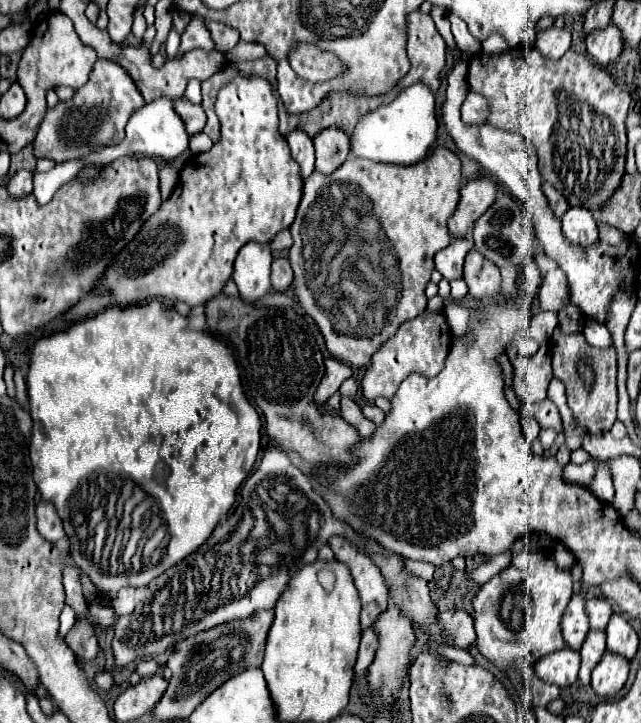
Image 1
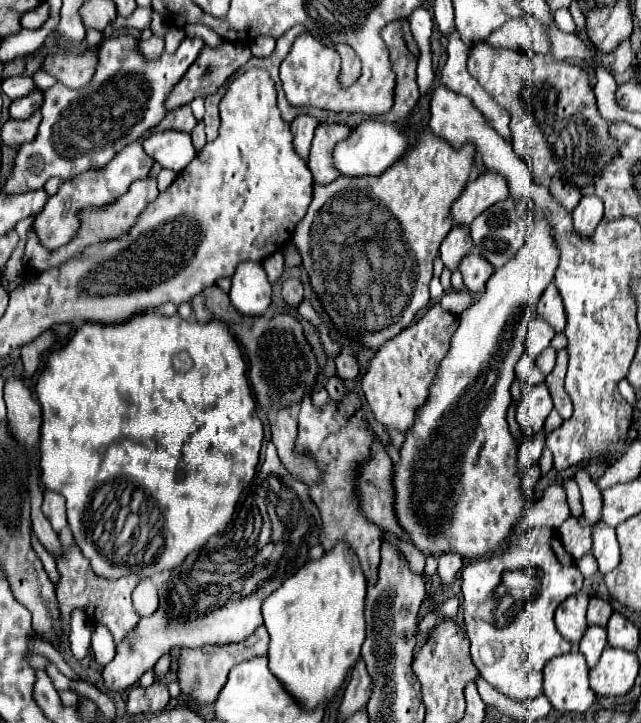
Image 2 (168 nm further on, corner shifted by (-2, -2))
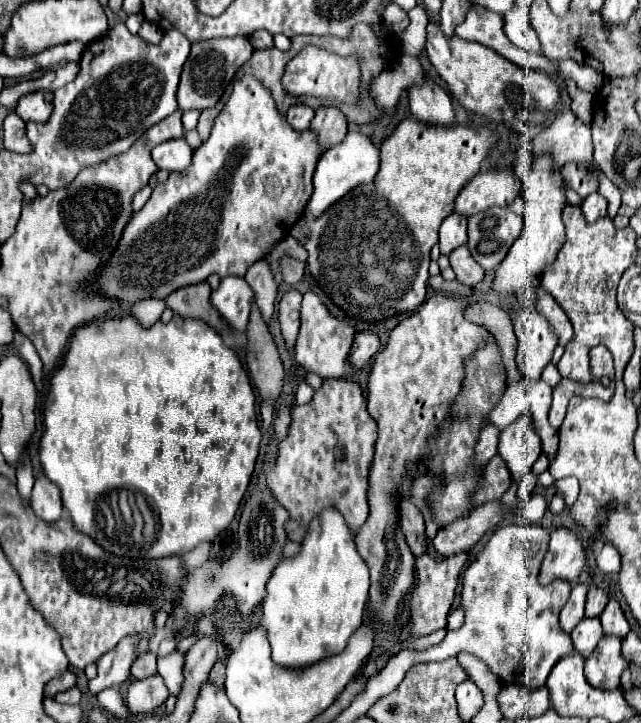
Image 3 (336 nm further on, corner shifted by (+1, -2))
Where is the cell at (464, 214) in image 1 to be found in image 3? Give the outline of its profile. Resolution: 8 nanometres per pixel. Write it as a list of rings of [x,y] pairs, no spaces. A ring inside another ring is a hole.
[[[486,170],[476,174],[456,196],[456,212],[462,216],[478,214],[492,206],[510,206],[514,198],[520,194],[520,180],[512,174],[512,170]]]

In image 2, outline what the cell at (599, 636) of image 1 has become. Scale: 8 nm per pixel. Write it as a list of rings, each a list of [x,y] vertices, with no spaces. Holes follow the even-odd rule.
[[[589,626],[579,642],[579,650],[587,660],[587,666],[593,668],[599,662],[603,648],[607,646],[607,630],[603,626]]]

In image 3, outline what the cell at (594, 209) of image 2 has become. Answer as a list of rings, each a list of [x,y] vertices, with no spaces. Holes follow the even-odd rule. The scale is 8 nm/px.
[[[594,192],[592,196],[584,198],[584,202],[582,202],[582,206],[580,206],[580,208],[582,208],[584,220],[588,220],[588,222],[596,222],[598,218],[606,216],[608,202],[606,202],[606,198],[604,198],[604,196],[600,196],[598,192]]]

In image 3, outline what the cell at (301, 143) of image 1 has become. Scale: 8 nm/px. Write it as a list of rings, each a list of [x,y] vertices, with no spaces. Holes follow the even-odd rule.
[[[292,106],[292,108],[288,110],[288,114],[286,114],[288,124],[290,124],[296,132],[308,130],[312,118],[314,118],[314,110],[308,108],[308,106]]]

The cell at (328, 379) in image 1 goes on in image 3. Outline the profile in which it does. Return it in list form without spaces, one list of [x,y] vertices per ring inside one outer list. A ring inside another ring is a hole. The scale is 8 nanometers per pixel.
[[[360,332],[360,334],[356,334],[352,350],[348,354],[348,366],[352,370],[362,368],[378,352],[378,348],[380,348],[380,340],[378,340],[376,334],[372,334],[372,332]]]

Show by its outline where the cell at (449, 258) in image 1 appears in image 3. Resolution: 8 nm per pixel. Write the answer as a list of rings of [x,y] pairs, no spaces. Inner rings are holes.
[[[456,212],[450,214],[442,226],[440,226],[440,252],[444,256],[450,256],[450,252],[462,244],[466,244],[468,236],[466,236],[466,218],[458,216]]]

